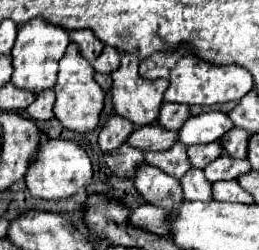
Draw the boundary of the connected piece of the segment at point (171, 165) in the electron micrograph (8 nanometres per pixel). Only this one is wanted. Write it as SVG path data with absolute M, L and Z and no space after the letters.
M180 141L170 151L162 151L162 153L148 151L146 163L160 167L162 171L172 175L174 179L182 179L182 175L190 169L190 161L186 159L186 145Z

